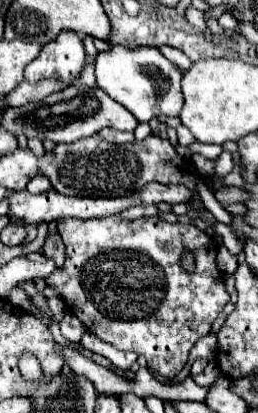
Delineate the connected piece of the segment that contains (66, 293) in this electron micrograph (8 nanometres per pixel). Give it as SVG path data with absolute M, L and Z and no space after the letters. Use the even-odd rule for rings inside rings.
M119 216L103 218L57 218L57 232L65 244L65 266L55 270L47 284L57 290L69 310L97 334L101 340L119 350L143 354L147 364L163 378L175 378L187 364L189 350L195 342L209 334L211 322L229 302L225 276L217 268L217 242L207 232L191 224L171 224L161 218L123 220ZM189 248L195 252L195 272L189 274L179 264L179 254Z

